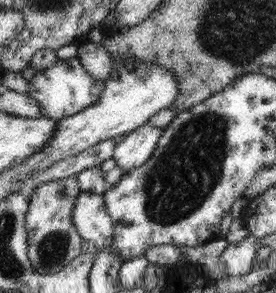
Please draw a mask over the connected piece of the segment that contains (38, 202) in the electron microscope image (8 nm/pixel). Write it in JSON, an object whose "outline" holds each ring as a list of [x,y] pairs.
{"outline":[[[64,177],[64,179],[42,183],[33,192],[29,197],[30,204],[25,216],[28,257],[38,273],[54,273],[66,267],[74,257],[83,252],[84,246],[87,245],[72,223],[74,202],[81,190],[76,177]]]}

